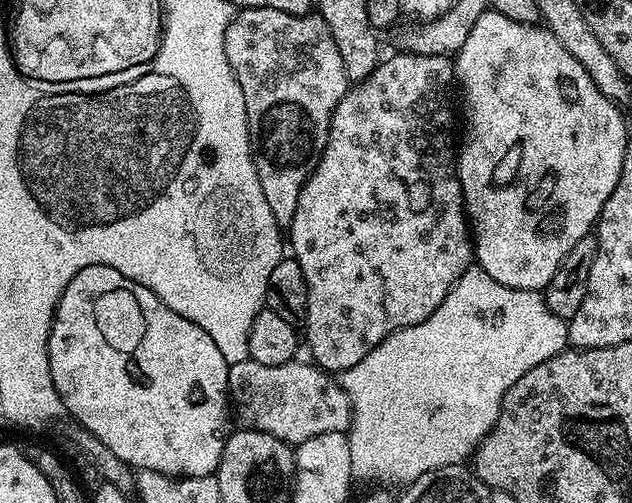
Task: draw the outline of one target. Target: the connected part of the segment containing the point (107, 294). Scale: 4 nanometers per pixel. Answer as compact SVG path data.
M90 265L82 269L66 285L62 297L56 306L56 316L52 319L52 328L48 338L48 360L50 361L50 377L54 377L54 389L58 389L60 400L64 403L65 412L80 422L83 430L89 431L114 457L118 457L129 468L141 471L157 471L163 475L173 477L202 477L203 475L215 475L216 466L220 464L220 458L224 452L224 441L230 434L230 400L228 398L228 369L229 363L222 357L218 345L214 345L214 337L206 333L206 329L198 329L194 321L186 321L174 309L170 309L150 289L138 285L138 281L130 281L130 277L122 277L118 269L106 265Z

